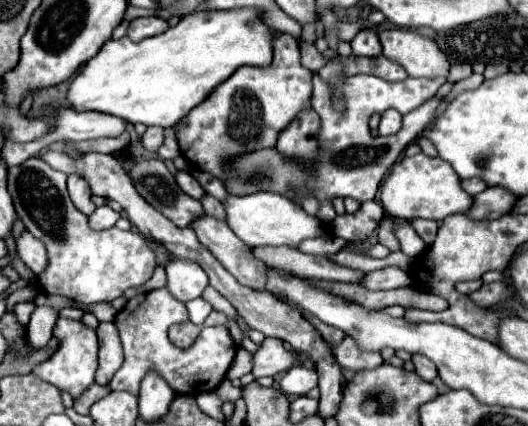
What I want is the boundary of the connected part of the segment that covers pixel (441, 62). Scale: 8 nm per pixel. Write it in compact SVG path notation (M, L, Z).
M404 28L382 30L378 36L384 48L384 56L400 64L408 72L408 76L412 78L448 76L450 62L438 50L434 40Z

